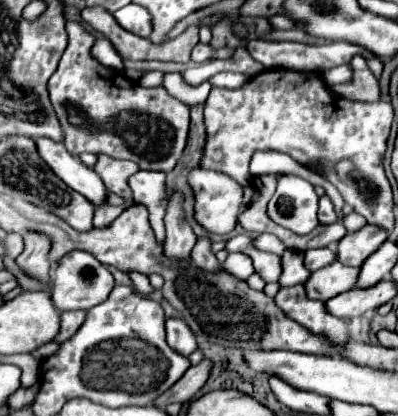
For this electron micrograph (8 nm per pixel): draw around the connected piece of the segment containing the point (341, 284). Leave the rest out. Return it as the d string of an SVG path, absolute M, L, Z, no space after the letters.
M334 261L328 267L322 267L318 271L314 271L308 281L304 283L306 295L310 299L320 299L326 301L338 293L344 293L348 289L354 287L358 269L356 267L346 267L338 261Z

